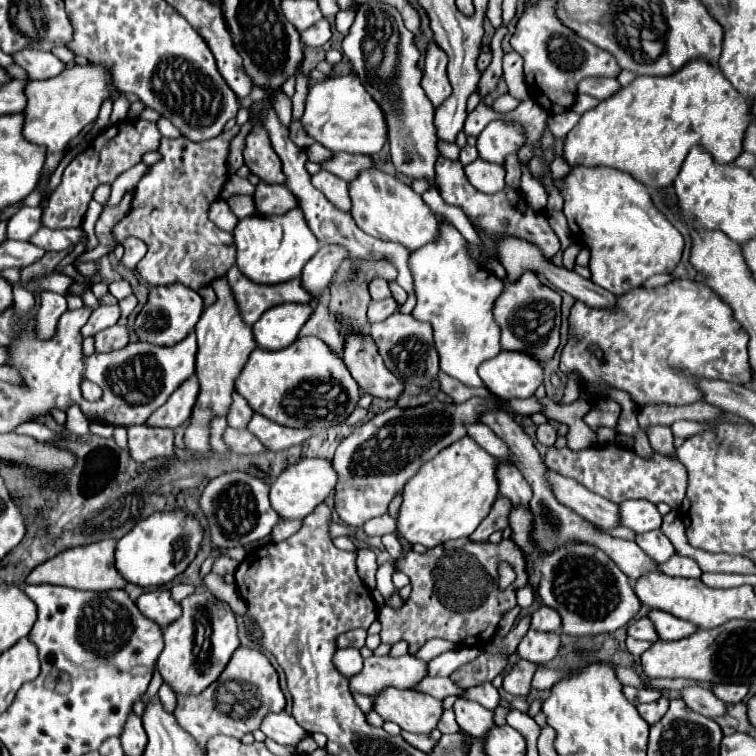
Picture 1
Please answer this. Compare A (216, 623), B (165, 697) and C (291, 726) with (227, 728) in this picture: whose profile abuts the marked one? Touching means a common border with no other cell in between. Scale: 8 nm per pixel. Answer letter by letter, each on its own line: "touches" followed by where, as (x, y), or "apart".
A: touches (214, 681)
B: touches (176, 704)
C: touches (268, 713)

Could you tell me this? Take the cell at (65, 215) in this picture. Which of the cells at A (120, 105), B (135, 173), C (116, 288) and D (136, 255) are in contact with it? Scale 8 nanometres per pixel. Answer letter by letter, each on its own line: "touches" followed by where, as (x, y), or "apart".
A: touches (118, 121)
B: touches (124, 171)
C: apart
D: apart

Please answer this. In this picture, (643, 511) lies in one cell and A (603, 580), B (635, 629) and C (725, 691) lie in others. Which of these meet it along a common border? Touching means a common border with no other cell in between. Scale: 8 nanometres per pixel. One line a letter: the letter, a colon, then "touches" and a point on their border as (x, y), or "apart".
A: apart
B: apart
C: apart

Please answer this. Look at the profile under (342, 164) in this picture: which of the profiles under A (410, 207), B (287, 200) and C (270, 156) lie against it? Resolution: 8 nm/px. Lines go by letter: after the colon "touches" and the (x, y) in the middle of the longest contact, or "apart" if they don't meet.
A: touches (362, 172)
B: apart
C: apart

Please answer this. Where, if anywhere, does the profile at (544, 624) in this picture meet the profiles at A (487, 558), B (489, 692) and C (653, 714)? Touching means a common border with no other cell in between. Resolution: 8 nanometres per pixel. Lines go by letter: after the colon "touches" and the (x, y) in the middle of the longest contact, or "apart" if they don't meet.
A: apart
B: apart
C: apart

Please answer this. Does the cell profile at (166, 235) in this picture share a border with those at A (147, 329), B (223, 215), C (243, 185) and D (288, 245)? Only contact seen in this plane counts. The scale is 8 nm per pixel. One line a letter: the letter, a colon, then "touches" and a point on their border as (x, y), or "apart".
A: touches (174, 283)
B: touches (213, 222)
C: touches (223, 186)
D: touches (234, 248)

